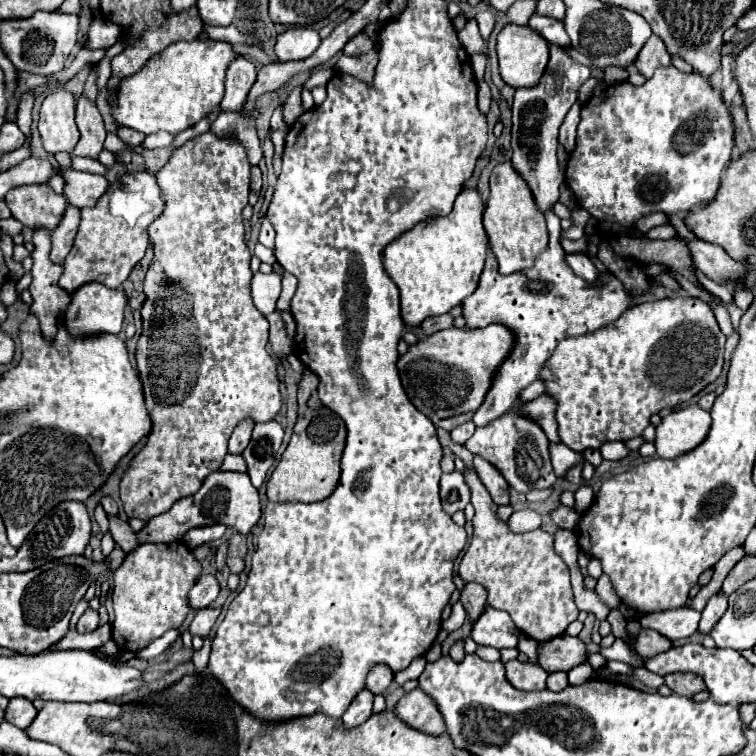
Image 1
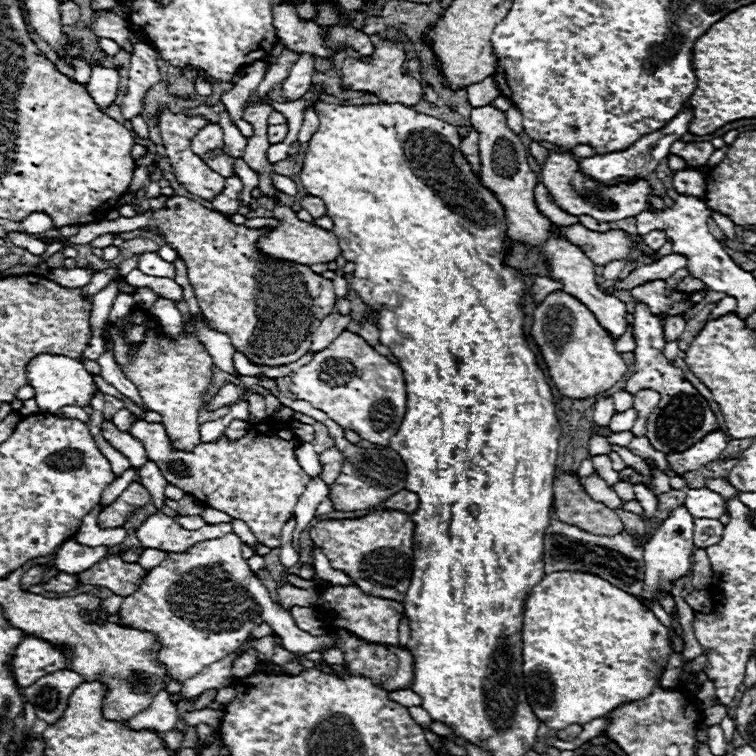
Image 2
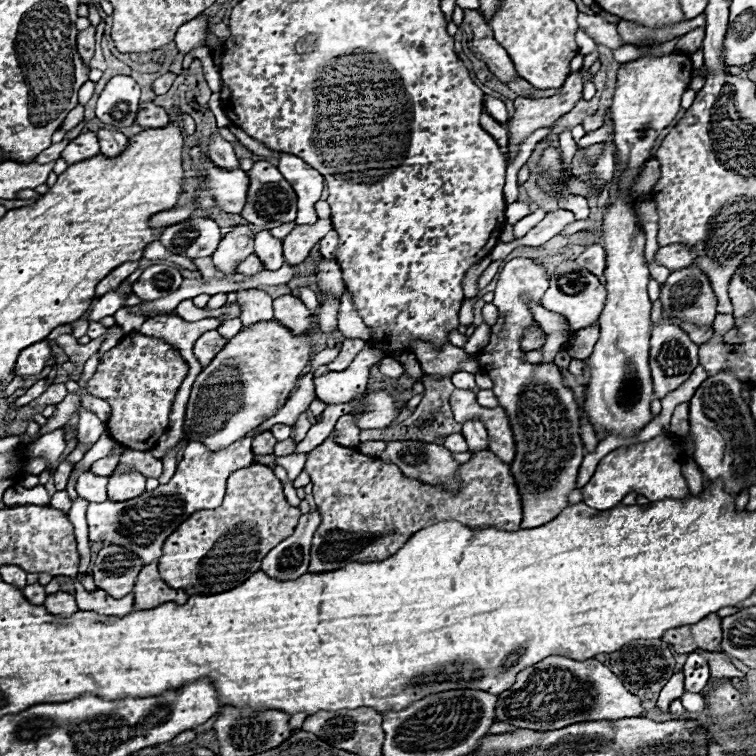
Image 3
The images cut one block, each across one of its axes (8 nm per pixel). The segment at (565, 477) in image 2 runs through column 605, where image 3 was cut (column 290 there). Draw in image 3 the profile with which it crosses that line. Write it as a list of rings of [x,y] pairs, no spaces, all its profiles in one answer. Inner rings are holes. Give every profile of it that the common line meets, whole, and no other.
[[[250,464],[248,468],[242,468],[238,472],[234,472],[232,476],[228,476],[226,482],[226,496],[220,508],[216,510],[200,510],[194,512],[184,524],[180,524],[180,528],[176,528],[176,532],[172,532],[172,536],[168,536],[168,540],[162,546],[162,556],[158,562],[158,570],[162,580],[172,586],[174,590],[186,590],[190,596],[192,594],[216,594],[216,592],[224,592],[230,588],[240,586],[244,580],[248,580],[254,572],[260,570],[260,562],[262,558],[284,538],[288,538],[298,520],[300,520],[302,512],[296,506],[290,506],[282,494],[282,484],[280,480],[274,476],[274,472],[264,466],[264,464]]]

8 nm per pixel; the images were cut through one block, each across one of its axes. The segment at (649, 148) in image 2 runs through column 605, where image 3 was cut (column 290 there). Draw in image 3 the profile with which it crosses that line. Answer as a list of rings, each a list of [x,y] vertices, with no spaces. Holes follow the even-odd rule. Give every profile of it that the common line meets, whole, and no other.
[[[280,154],[278,170],[282,176],[292,184],[294,192],[298,194],[298,218],[296,224],[316,224],[318,216],[314,210],[314,204],[320,200],[324,176],[304,164],[294,154]]]

